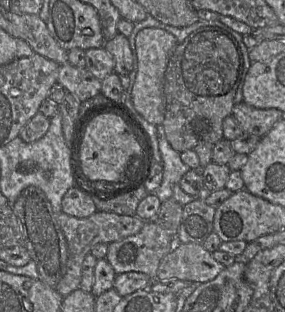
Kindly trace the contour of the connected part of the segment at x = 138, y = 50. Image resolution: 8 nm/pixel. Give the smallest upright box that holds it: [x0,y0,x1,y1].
[128,28,177,125]

